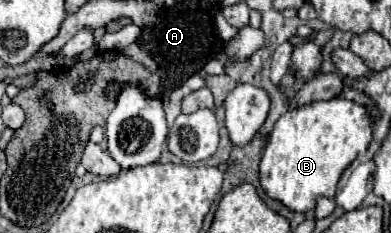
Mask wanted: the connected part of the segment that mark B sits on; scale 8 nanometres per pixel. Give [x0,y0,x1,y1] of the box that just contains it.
[260,98,372,212]

